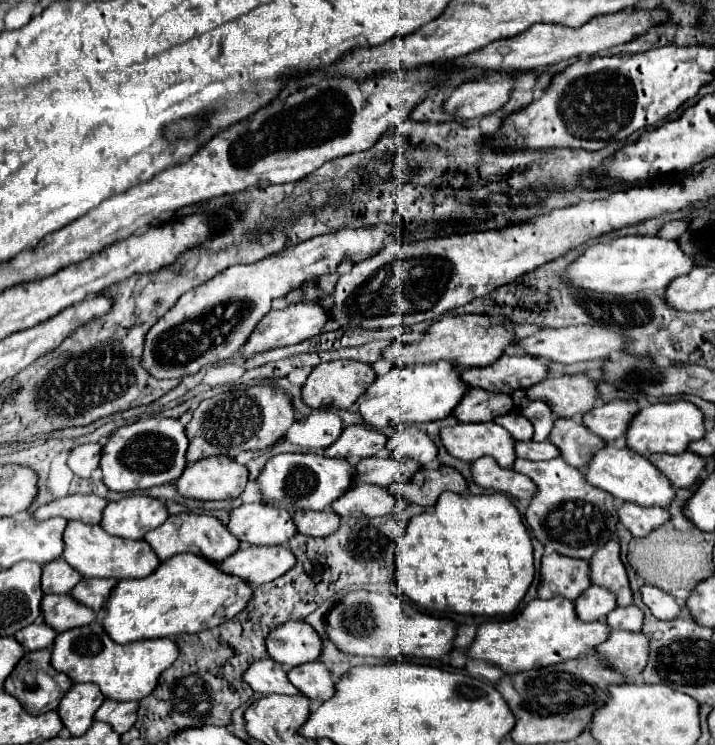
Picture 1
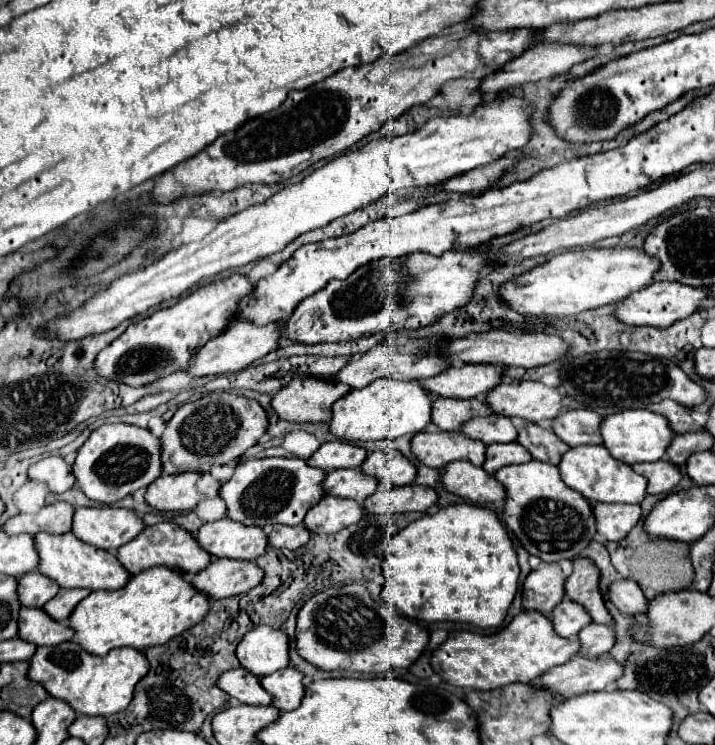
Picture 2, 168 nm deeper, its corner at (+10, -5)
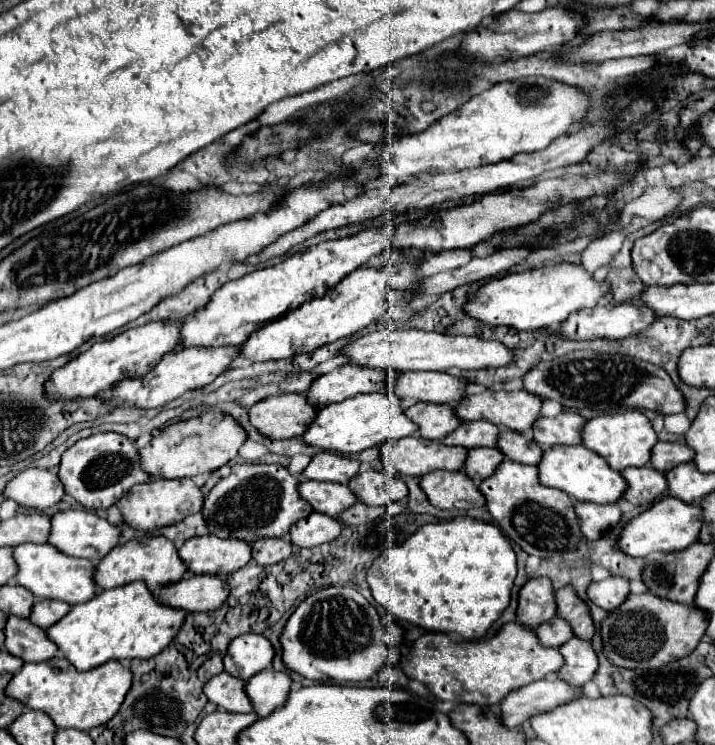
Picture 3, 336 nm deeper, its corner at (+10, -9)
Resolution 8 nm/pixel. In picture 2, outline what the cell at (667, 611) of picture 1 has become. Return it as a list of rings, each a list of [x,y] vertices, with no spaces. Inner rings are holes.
[[[616,580],[612,586],[608,586],[608,600],[624,614],[638,616],[646,610],[646,598],[632,580]]]

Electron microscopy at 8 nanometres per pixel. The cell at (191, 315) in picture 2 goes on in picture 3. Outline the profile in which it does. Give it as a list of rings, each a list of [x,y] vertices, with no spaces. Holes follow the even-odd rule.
[[[158,320],[148,322],[144,326],[128,328],[126,332],[116,334],[110,340],[96,342],[84,354],[68,362],[64,368],[54,370],[52,380],[46,382],[48,396],[52,398],[86,398],[86,396],[100,396],[106,394],[114,384],[148,374],[168,352],[184,348],[180,342],[182,338],[182,322],[184,320]]]

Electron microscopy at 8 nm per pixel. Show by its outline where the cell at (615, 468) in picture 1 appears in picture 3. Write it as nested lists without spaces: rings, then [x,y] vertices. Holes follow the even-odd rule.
[[[554,446],[544,452],[542,462],[538,464],[540,482],[544,486],[560,488],[568,496],[580,502],[594,502],[594,504],[616,504],[624,498],[628,484],[624,476],[608,466],[604,458],[600,458],[596,452],[588,450],[586,446]]]

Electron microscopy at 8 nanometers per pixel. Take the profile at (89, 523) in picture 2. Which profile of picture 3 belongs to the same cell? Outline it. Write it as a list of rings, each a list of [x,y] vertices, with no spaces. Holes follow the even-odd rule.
[[[64,510],[64,512],[58,512],[58,514],[52,516],[52,534],[50,534],[48,542],[52,546],[56,546],[58,550],[62,550],[64,554],[78,556],[78,558],[88,558],[92,562],[98,562],[114,546],[118,546],[120,536],[122,536],[120,526],[108,522],[106,518],[96,516],[96,512],[88,512],[88,510]]]

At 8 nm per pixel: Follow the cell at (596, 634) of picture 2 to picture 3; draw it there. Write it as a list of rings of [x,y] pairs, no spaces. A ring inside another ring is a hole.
[[[572,638],[560,648],[560,654],[564,656],[564,666],[560,668],[558,676],[572,682],[572,686],[582,686],[592,680],[598,670],[598,656],[590,640]]]

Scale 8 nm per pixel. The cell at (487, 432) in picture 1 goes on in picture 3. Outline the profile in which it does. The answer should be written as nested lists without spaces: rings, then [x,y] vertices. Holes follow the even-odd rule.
[[[408,436],[394,444],[384,444],[382,462],[386,474],[402,476],[424,476],[434,470],[460,470],[468,450],[462,446],[444,446],[436,440],[422,436]]]

